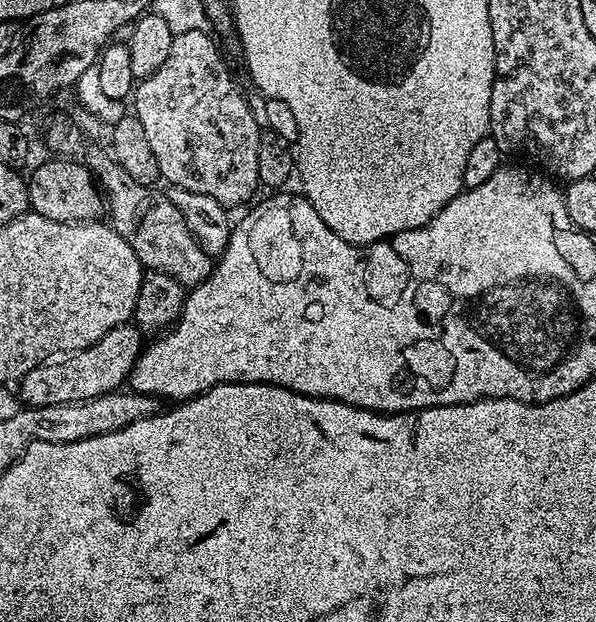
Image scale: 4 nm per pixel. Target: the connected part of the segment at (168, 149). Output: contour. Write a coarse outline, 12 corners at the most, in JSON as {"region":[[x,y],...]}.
{"region":[[173,35],[134,114],[171,187],[261,187],[262,124],[219,46]]}

